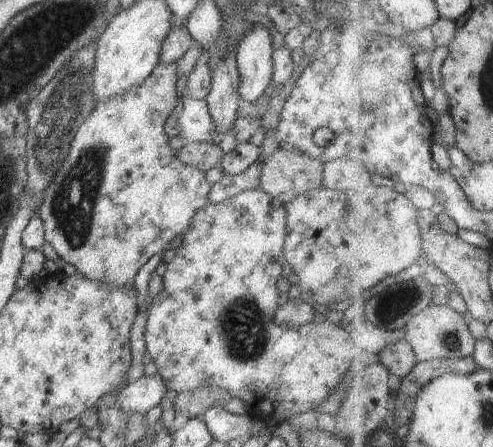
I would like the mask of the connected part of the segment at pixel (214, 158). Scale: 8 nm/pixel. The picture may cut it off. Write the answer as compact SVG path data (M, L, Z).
M212 142L185 143L180 151L175 152L181 163L197 167L202 172L219 167L220 160L224 155L221 144Z

